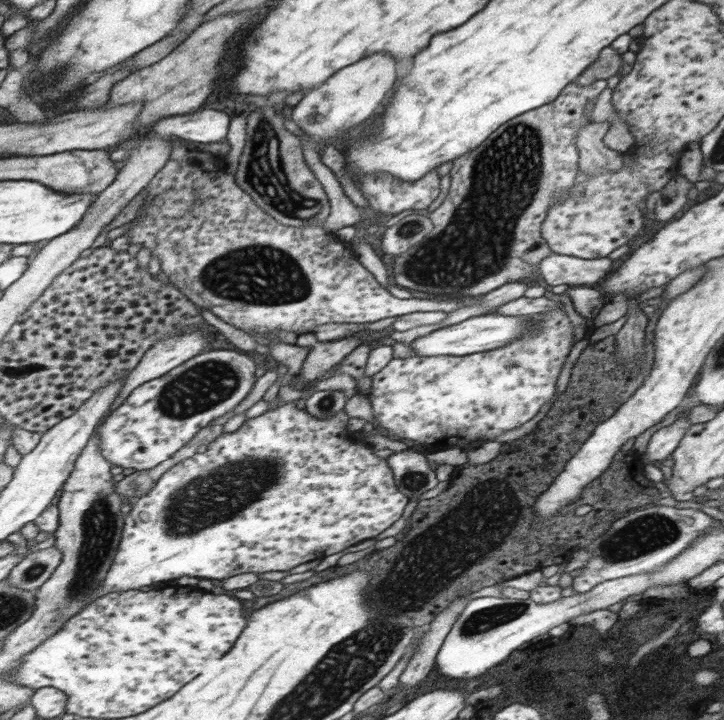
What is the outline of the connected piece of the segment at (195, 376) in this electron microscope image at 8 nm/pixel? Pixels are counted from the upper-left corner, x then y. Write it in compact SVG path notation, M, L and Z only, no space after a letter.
M214 349L194 355L184 364L170 370L168 374L141 384L118 409L104 420L103 426L99 428L103 456L111 462L113 467L131 468L136 471L150 471L161 463L167 462L202 428L228 415L228 412L232 412L238 404L242 403L257 380L254 375L256 365L254 360L240 350Z

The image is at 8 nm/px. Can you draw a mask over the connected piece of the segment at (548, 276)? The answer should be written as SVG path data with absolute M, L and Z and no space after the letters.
M553 253L540 261L541 282L551 289L553 286L597 286L607 278L614 262L610 257L576 258Z

